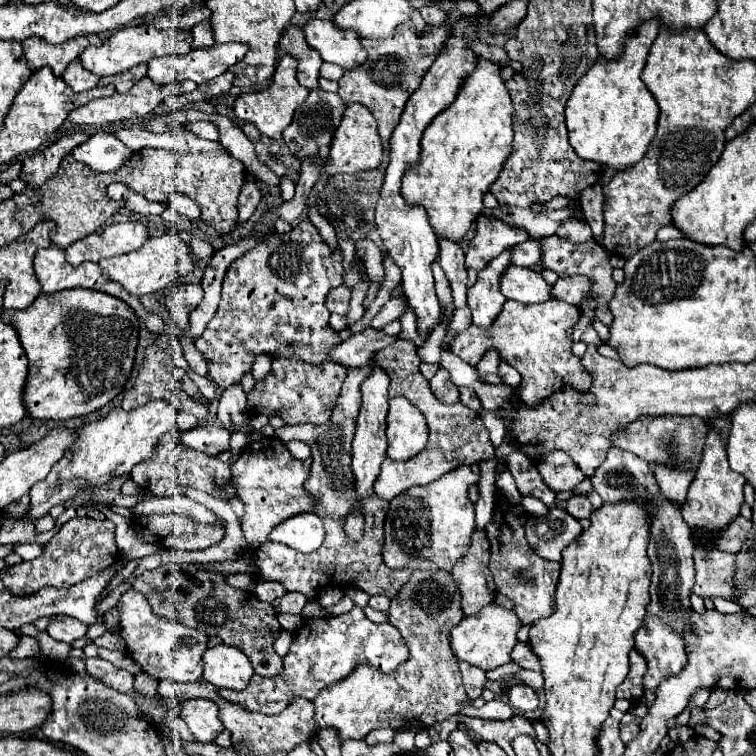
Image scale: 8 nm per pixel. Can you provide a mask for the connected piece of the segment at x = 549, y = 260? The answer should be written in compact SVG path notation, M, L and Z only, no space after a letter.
M549 236L549 238L541 238L537 240L537 244L541 244L541 264L543 268L559 274L559 278L565 278L565 276L575 276L575 274L581 274L581 276L587 276L591 280L591 288L587 292L585 298L591 298L597 302L595 306L595 316L605 324L609 326L611 324L611 312L607 310L607 304L609 300L613 298L613 292L617 288L617 284L613 282L611 278L611 264L609 264L609 252L603 250L599 244L595 244L593 240L589 242L583 242L583 244L571 244L559 236Z

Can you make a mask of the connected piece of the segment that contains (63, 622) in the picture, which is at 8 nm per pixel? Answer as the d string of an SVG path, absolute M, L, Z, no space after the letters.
M55 618L51 620L51 624L47 626L47 632L51 638L59 640L59 642L67 642L67 644L73 644L77 638L85 636L87 632L87 626L83 622L77 622L75 618Z

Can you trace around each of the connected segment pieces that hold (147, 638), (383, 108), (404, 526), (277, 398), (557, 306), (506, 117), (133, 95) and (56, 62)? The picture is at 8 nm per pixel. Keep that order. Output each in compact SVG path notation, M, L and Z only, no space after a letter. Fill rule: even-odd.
M127 590L119 602L121 608L121 618L119 618L119 630L117 634L125 640L129 656L141 666L143 672L149 676L155 676L157 680L161 678L171 678L175 682L197 682L201 678L201 658L203 652L207 650L207 634L201 634L197 630L191 630L183 624L177 624L173 620L163 620L161 616L153 614L149 602L145 602L145 596L135 590ZM191 636L197 644L197 648L183 648L183 638Z
M411 22L397 26L397 34L387 40L369 40L363 38L361 46L367 50L367 62L357 66L357 70L345 70L339 78L339 96L345 104L359 102L367 106L379 124L379 134L387 142L395 130L399 116L405 108L409 96L421 84L421 78L437 58L441 44L449 36L447 26L425 26L423 32L417 32Z
M459 466L443 478L427 484L415 486L405 494L391 500L391 508L385 520L385 546L383 560L391 568L403 568L415 554L423 554L435 562L441 570L451 572L455 562L467 554L471 546L471 534L475 530L475 508L467 496L471 484L479 482L479 466Z
M275 358L271 372L247 394L249 414L281 416L287 424L323 424L329 420L347 369L334 362L309 364L296 358Z
M507 300L493 322L491 328L469 326L459 332L451 344L451 352L457 354L463 362L475 366L489 348L497 348L501 358L507 360L521 374L523 382L519 394L527 406L535 406L563 384L571 384L578 390L591 386L591 376L587 373L581 360L571 354L571 328L573 328L573 306L561 300L547 300L541 304L521 304Z
M481 58L477 62L475 72L463 82L455 102L445 108L433 122L425 128L421 138L421 152L419 162L405 170L401 196L407 204L419 204L427 210L429 222L435 230L437 238L447 238L451 242L463 242L467 232L479 212L483 210L483 196L489 192L489 186L497 180L497 174L503 168L505 158L511 152L513 142L513 104L509 98L509 90L499 76L499 66L491 60Z
M143 78L125 94L115 92L107 98L91 100L85 106L79 106L69 114L67 120L73 124L107 124L117 120L131 120L147 116L159 102L161 86L149 78Z
M77 36L69 42L63 42L61 46L51 46L43 38L27 38L21 46L23 46L23 54L25 54L25 60L27 60L27 66L31 72L35 72L43 66L51 66L53 74L61 76L63 70L67 68L67 64L71 60L77 60L83 48L91 46L91 38Z

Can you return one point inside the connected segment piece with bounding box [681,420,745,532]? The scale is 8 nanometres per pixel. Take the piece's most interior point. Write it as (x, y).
(714, 498)

